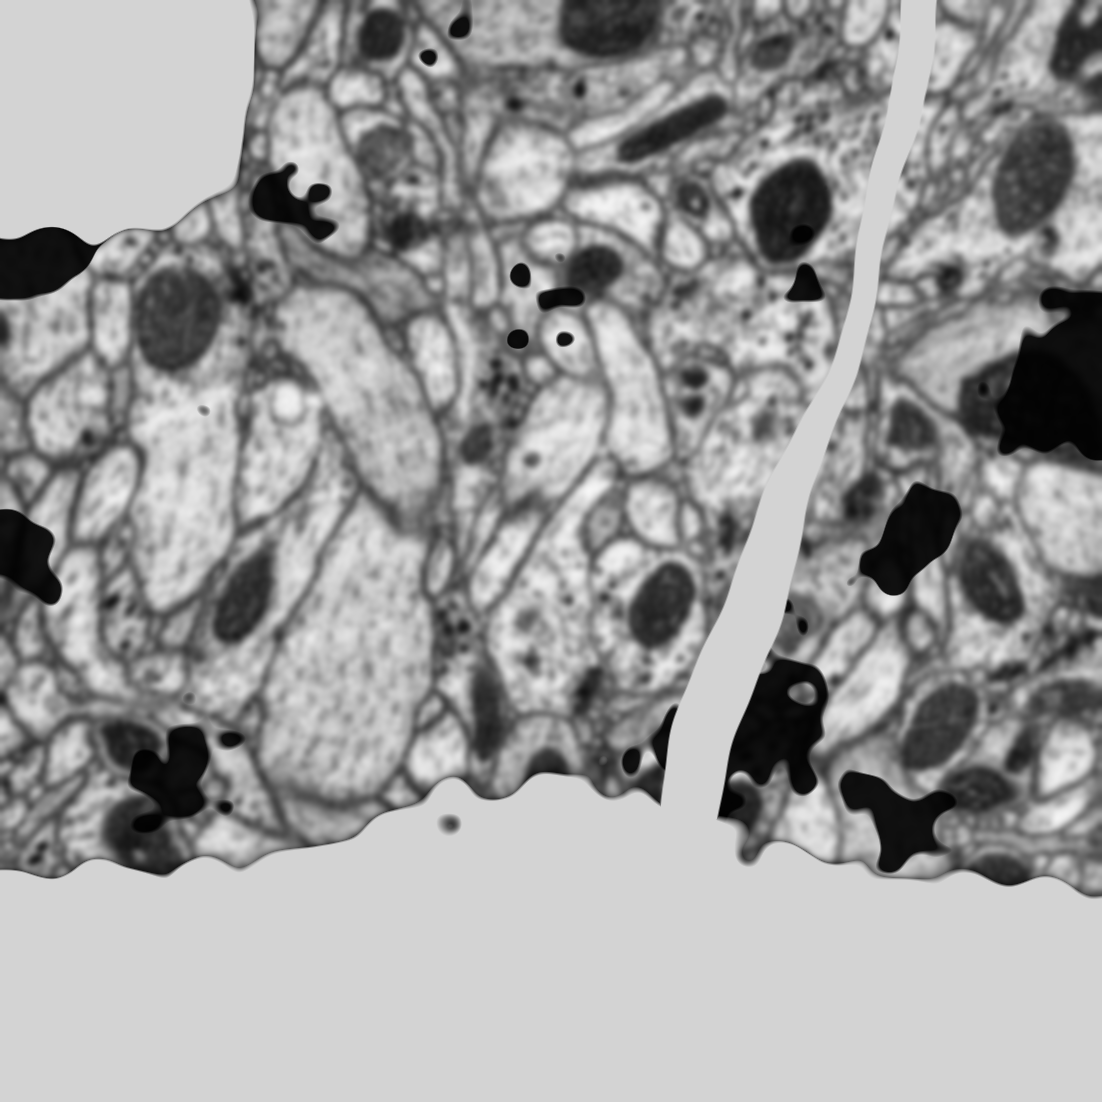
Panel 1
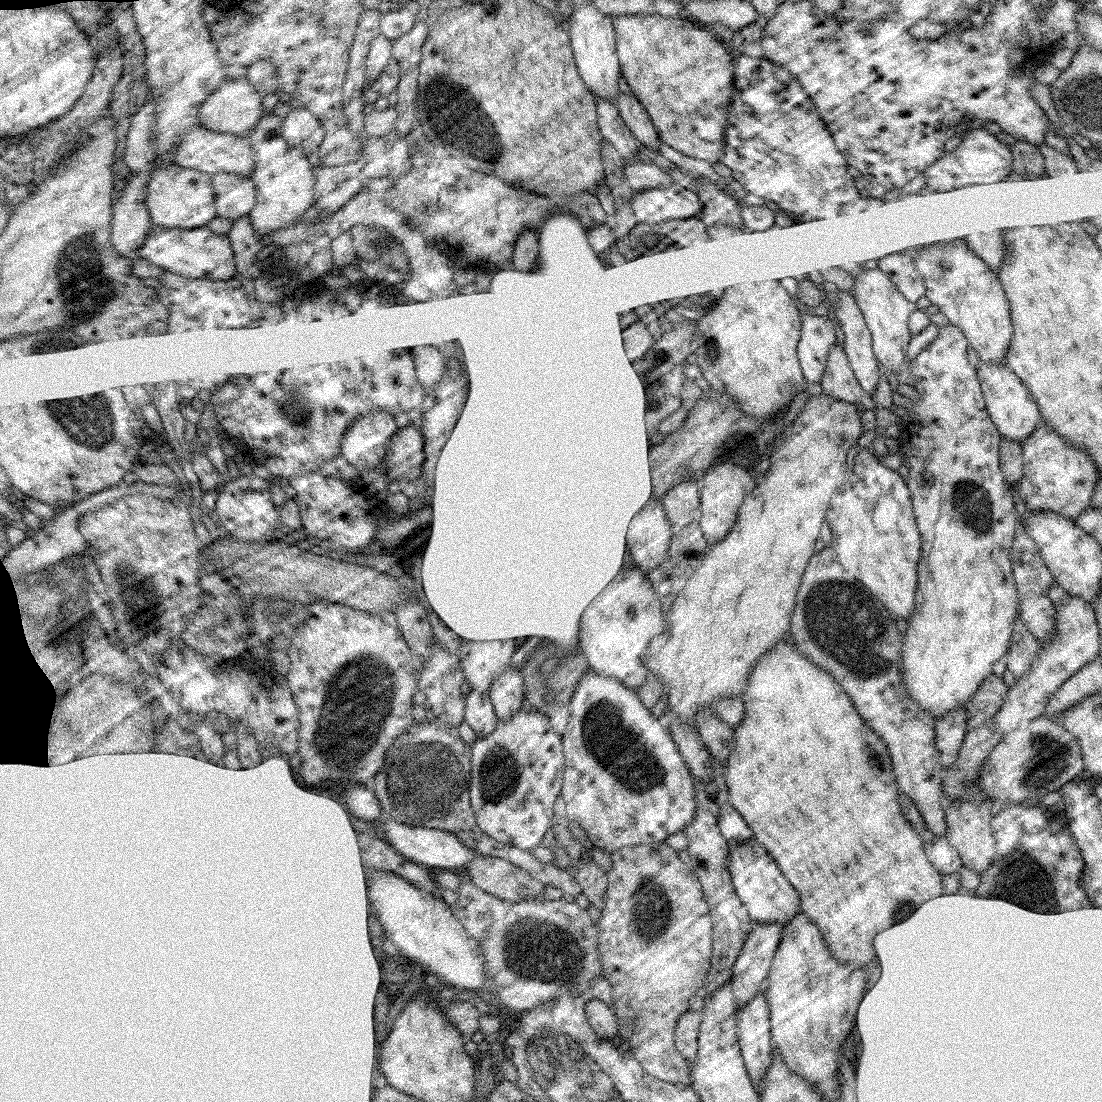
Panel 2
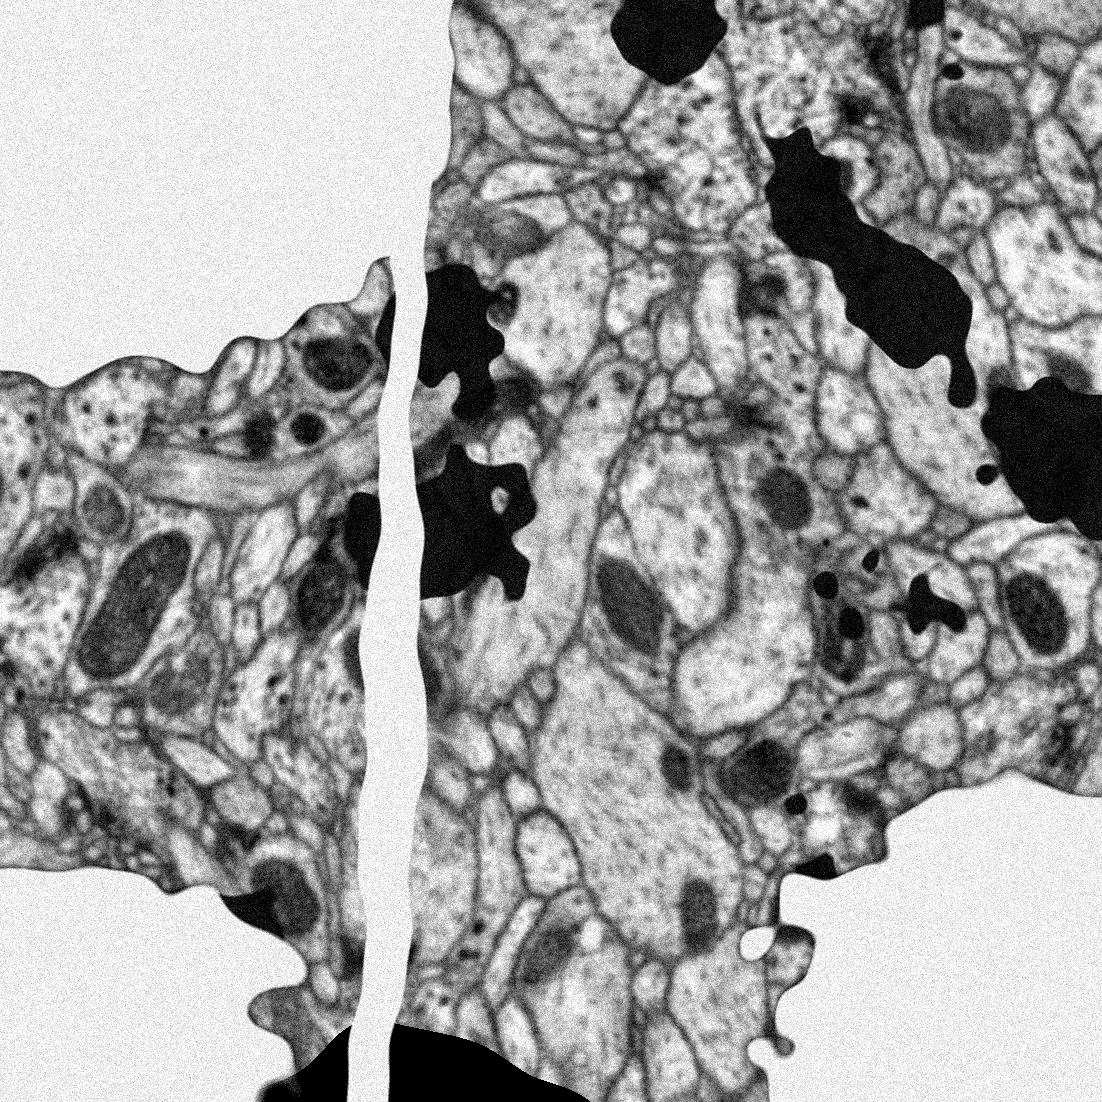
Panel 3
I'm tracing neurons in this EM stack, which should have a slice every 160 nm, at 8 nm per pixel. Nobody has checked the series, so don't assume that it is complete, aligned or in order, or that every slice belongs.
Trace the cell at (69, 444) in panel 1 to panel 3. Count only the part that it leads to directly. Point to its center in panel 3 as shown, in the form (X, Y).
(888, 505)

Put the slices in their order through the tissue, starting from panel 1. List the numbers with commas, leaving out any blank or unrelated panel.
1, 2, 3

